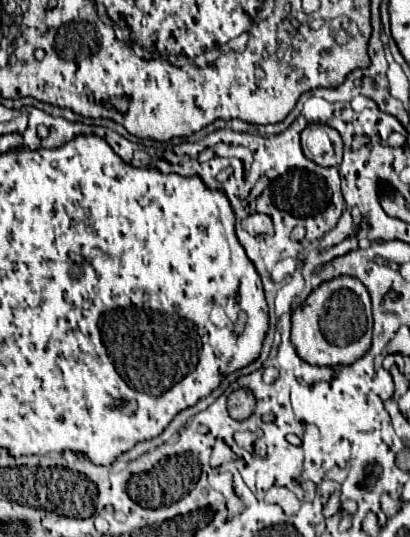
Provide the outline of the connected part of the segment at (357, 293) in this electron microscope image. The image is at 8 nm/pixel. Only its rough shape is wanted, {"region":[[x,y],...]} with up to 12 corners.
{"region":[[353,277],[293,311],[309,365],[351,365],[371,347],[371,299]]}

